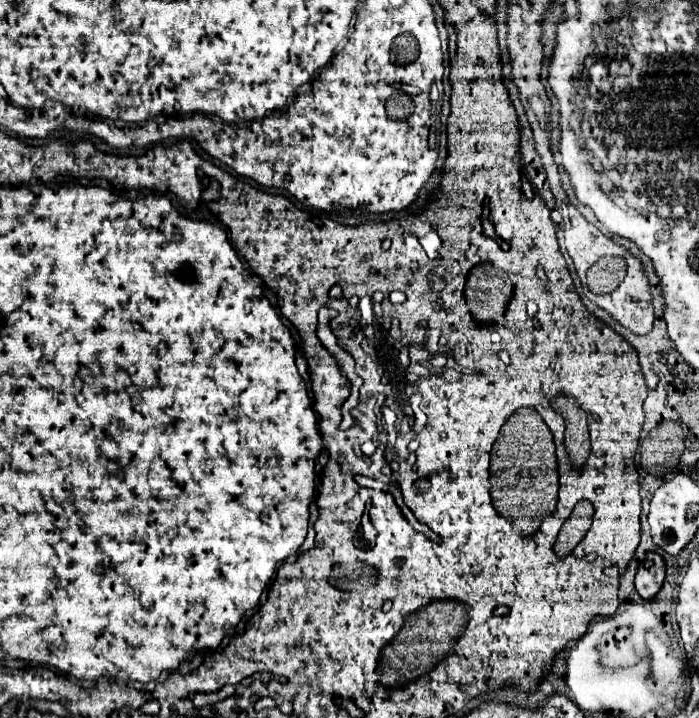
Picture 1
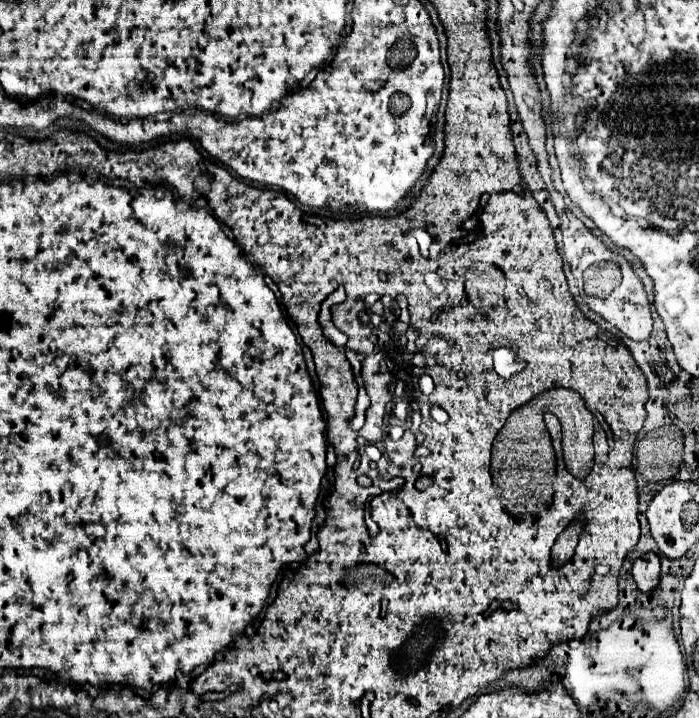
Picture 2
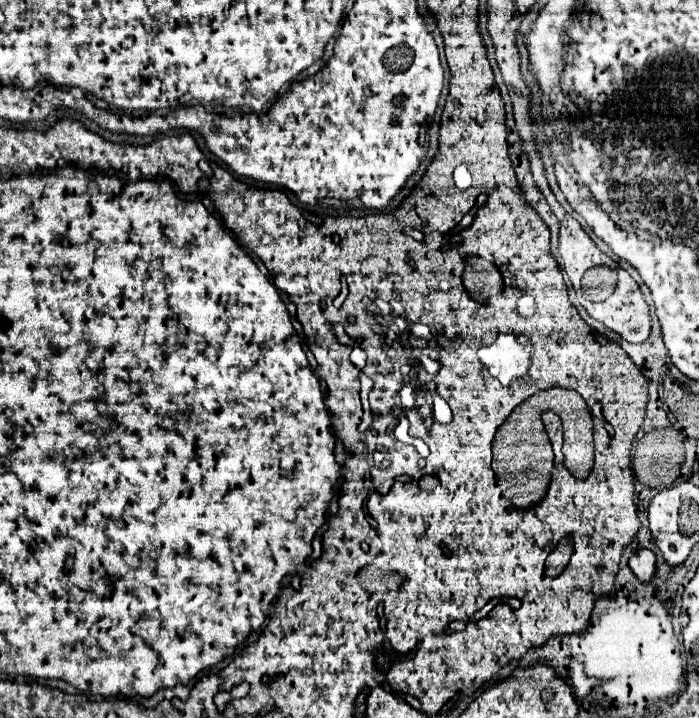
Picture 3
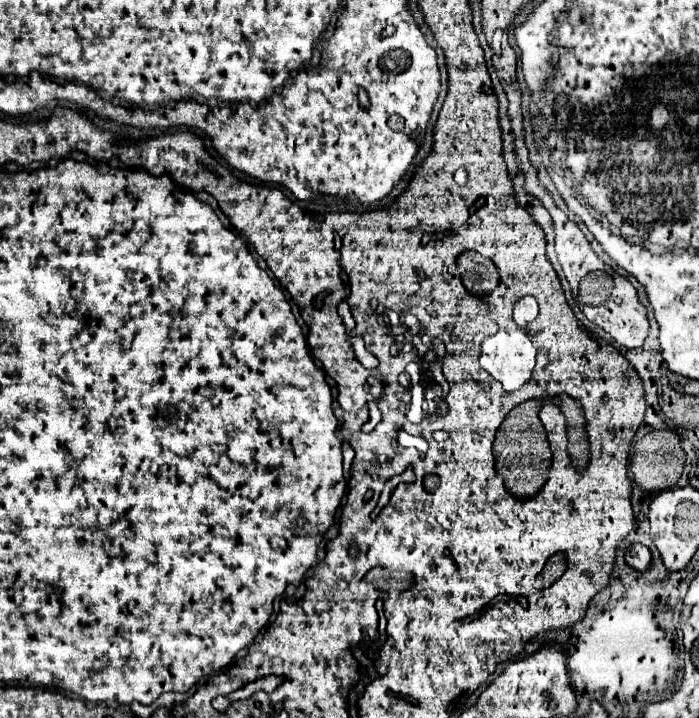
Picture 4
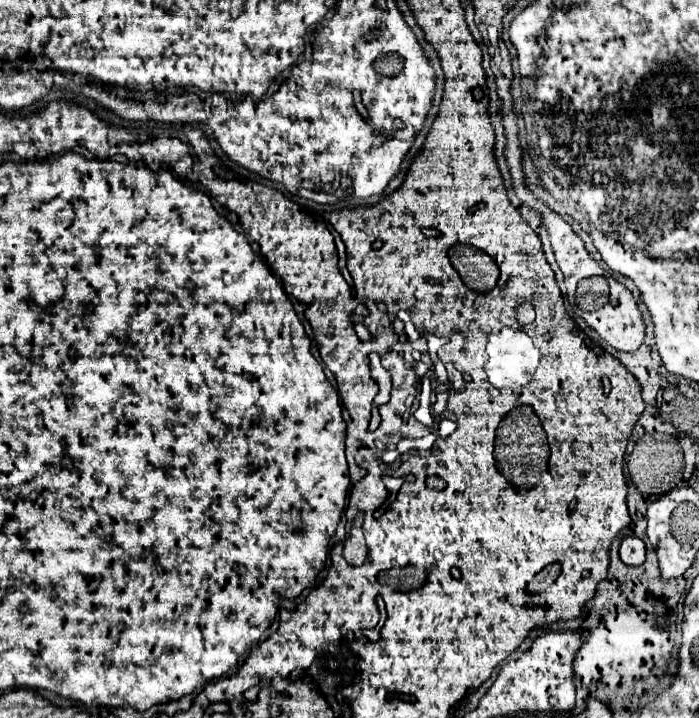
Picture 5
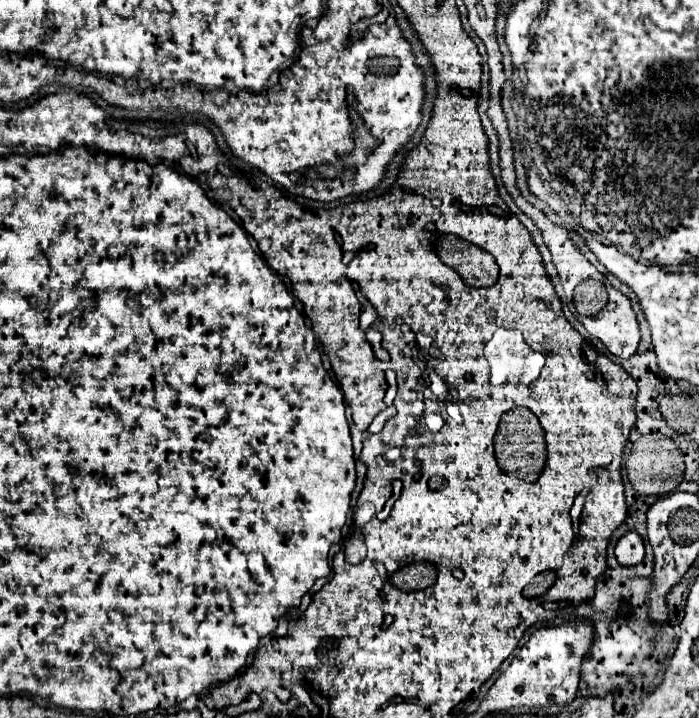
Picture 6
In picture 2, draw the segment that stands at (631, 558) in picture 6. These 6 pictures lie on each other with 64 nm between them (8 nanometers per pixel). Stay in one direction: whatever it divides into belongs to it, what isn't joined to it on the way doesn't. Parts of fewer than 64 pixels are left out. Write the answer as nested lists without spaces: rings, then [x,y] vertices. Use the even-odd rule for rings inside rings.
[[[646,552],[632,564],[632,576],[642,592],[654,590],[660,580],[660,558],[654,552]]]

